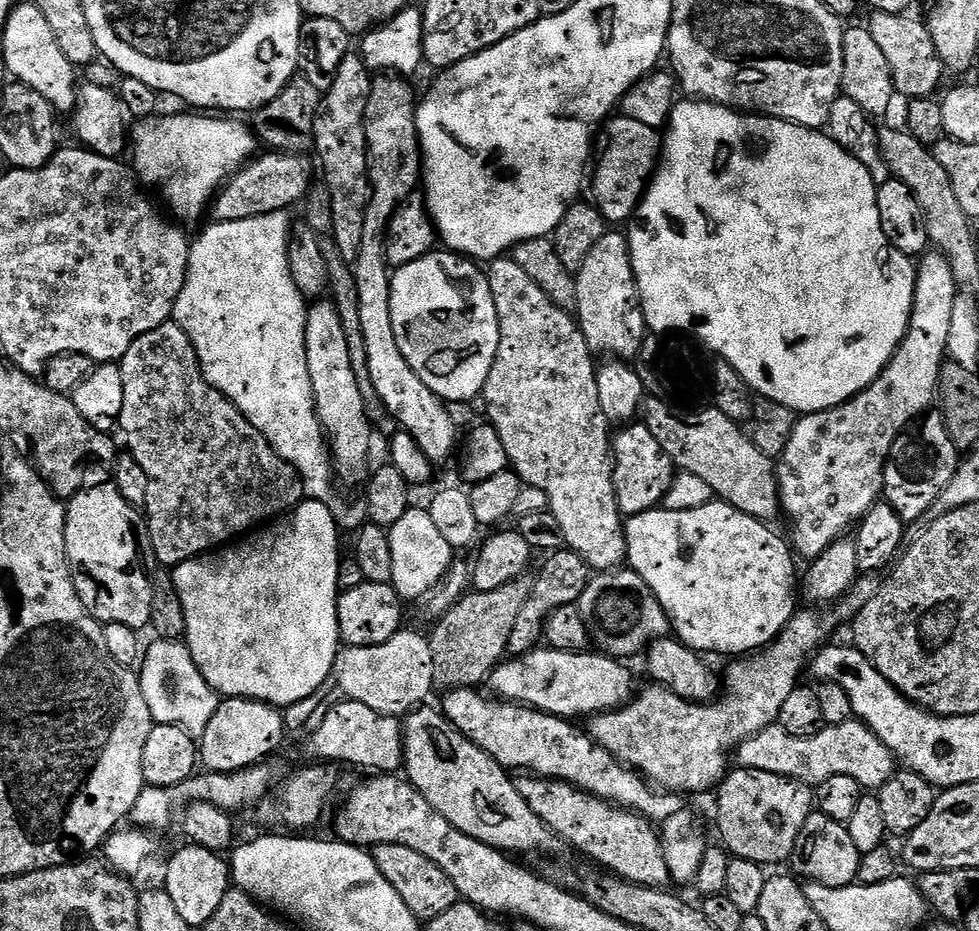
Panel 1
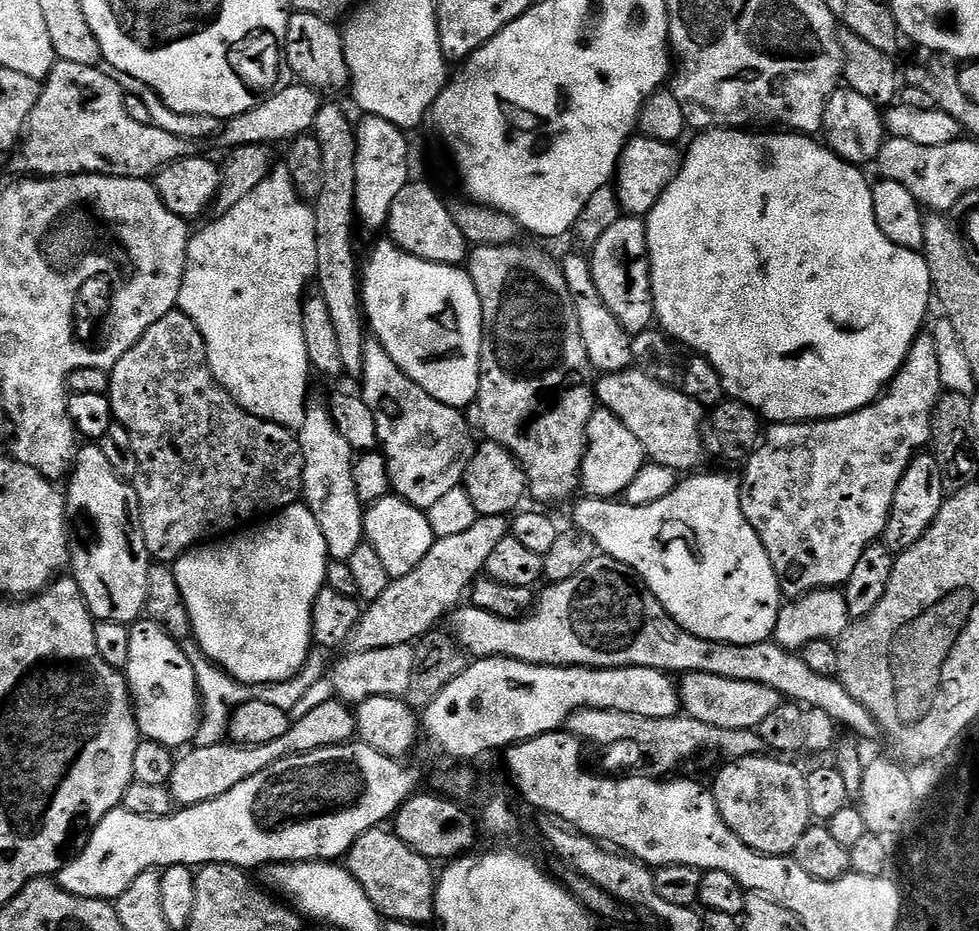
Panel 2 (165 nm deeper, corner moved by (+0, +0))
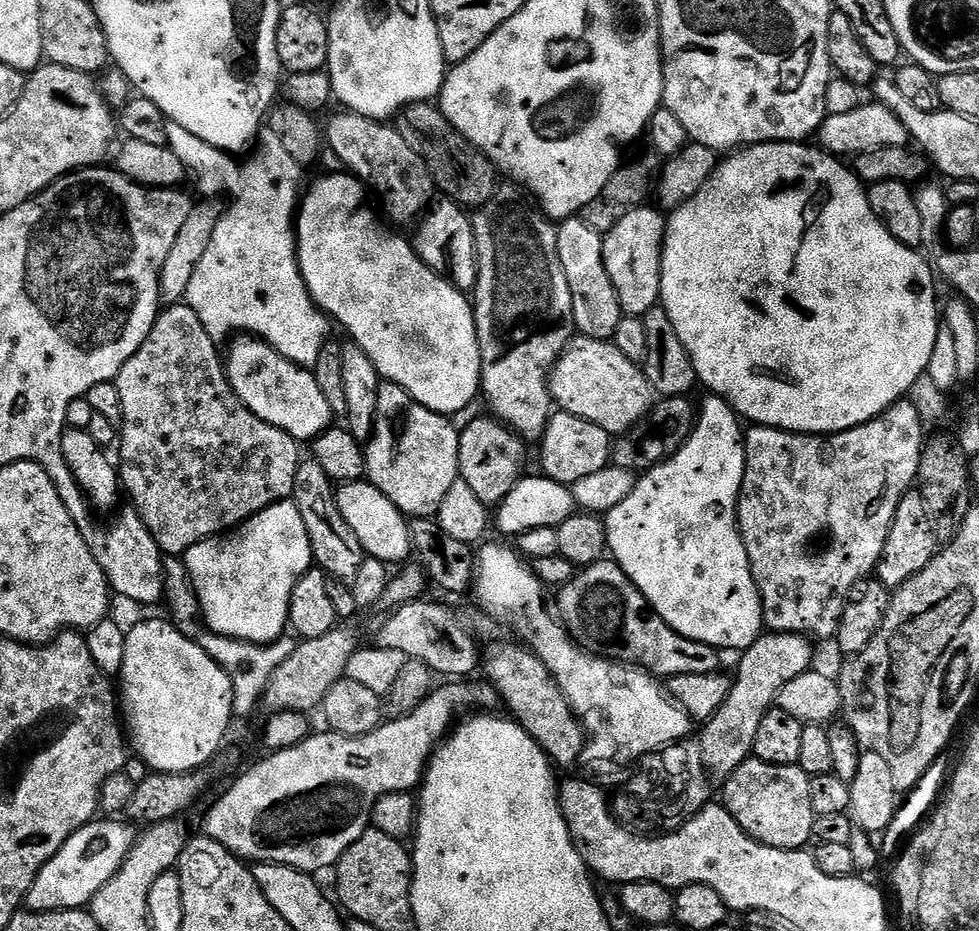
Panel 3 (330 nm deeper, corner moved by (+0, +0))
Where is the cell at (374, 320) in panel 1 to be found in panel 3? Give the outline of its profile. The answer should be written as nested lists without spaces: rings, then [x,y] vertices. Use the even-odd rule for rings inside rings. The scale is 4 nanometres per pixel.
[[[381,383],[378,390],[378,414],[376,415],[376,430],[371,440],[366,444],[366,476],[372,485],[398,510],[409,518],[435,518],[450,486],[460,479],[460,463],[458,462],[458,446],[460,433],[454,430],[451,419],[447,415],[422,406],[402,386]]]

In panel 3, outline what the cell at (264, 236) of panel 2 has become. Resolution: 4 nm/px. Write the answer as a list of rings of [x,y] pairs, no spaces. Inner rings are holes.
[[[174,123],[168,126],[168,145],[174,154],[178,154],[185,173],[196,183],[198,191],[224,192],[232,188],[233,204],[225,212],[223,209],[219,213],[210,246],[206,246],[206,254],[202,254],[202,262],[198,262],[194,278],[190,278],[190,290],[186,290],[184,295],[190,310],[198,314],[198,322],[206,326],[206,334],[210,334],[214,341],[227,341],[233,334],[255,336],[257,340],[265,340],[274,350],[278,350],[280,356],[294,362],[299,368],[315,369],[318,354],[330,340],[330,320],[310,298],[296,257],[295,219],[302,199],[305,169],[294,162],[282,138],[271,130],[261,131],[254,151],[244,158],[249,160],[241,164],[233,153],[218,150],[210,142],[204,142],[198,134],[192,134],[190,130]]]

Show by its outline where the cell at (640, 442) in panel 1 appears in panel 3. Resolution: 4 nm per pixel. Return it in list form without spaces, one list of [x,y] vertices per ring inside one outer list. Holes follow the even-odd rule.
[[[553,411],[538,441],[543,475],[559,484],[577,484],[582,478],[590,478],[590,474],[598,474],[598,470],[609,467],[613,443],[613,437],[602,430],[602,426],[594,426],[594,422],[586,422],[569,412]]]

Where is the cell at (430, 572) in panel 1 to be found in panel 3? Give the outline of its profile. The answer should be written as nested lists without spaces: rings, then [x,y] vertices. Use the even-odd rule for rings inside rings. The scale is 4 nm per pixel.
[[[367,479],[339,485],[336,488],[336,501],[342,518],[346,518],[350,530],[354,530],[365,556],[378,558],[389,566],[400,566],[408,555],[413,555],[409,517],[400,512],[398,506],[394,506],[394,502],[390,502],[390,498],[386,498],[386,494],[382,494],[382,490],[378,490]]]

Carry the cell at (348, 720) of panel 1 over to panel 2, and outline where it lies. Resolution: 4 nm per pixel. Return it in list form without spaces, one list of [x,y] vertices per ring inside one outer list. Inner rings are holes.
[[[331,699],[314,705],[309,712],[301,711],[300,720],[293,719],[286,734],[282,734],[282,738],[276,739],[275,742],[266,742],[262,746],[242,746],[225,742],[205,748],[189,747],[183,753],[185,756],[180,756],[175,763],[172,777],[166,785],[172,793],[173,801],[177,805],[193,808],[195,804],[210,802],[214,798],[222,798],[222,794],[230,794],[230,790],[234,790],[234,786],[239,786],[241,782],[246,782],[246,778],[254,778],[254,774],[262,774],[262,770],[270,770],[270,766],[286,758],[353,743],[358,736],[355,711],[343,700]]]

